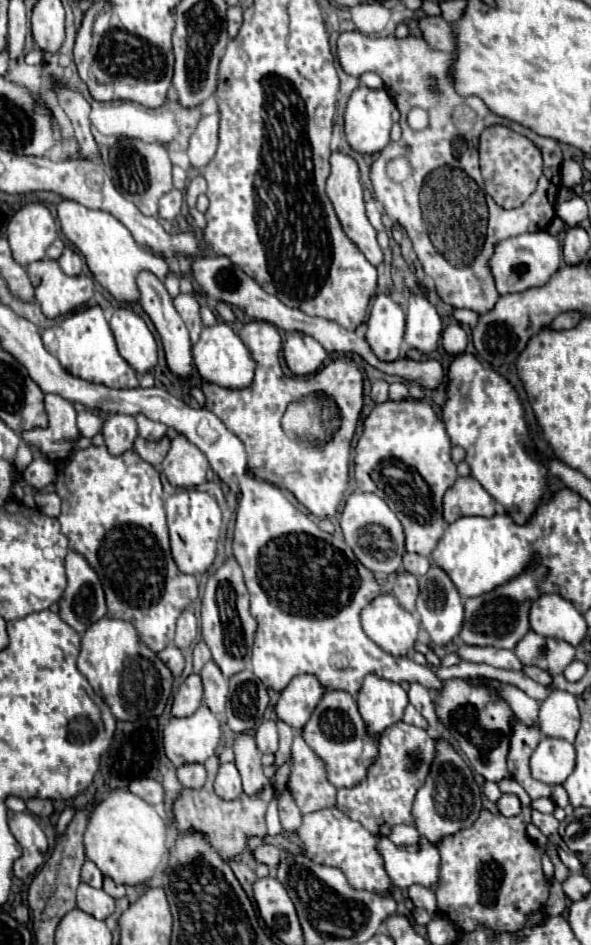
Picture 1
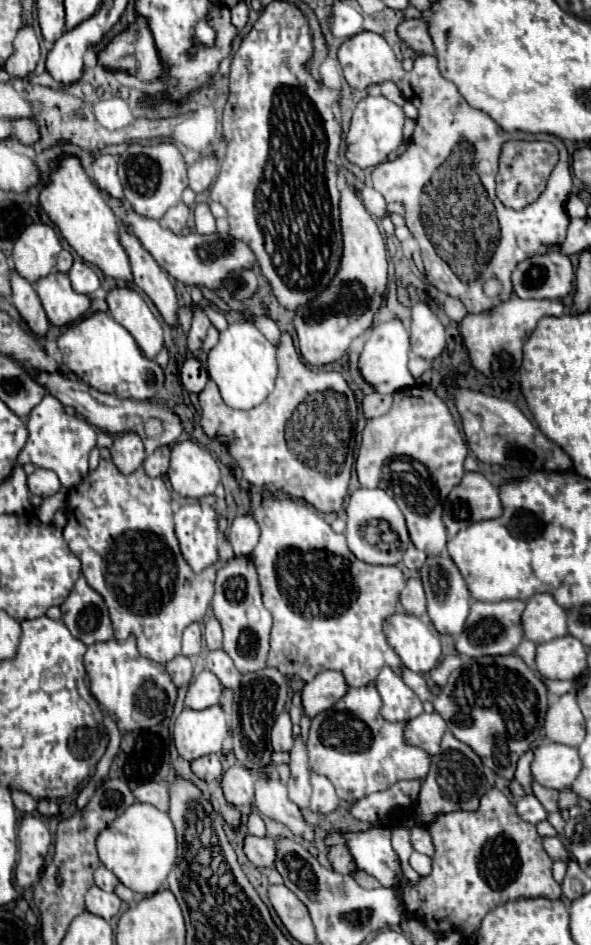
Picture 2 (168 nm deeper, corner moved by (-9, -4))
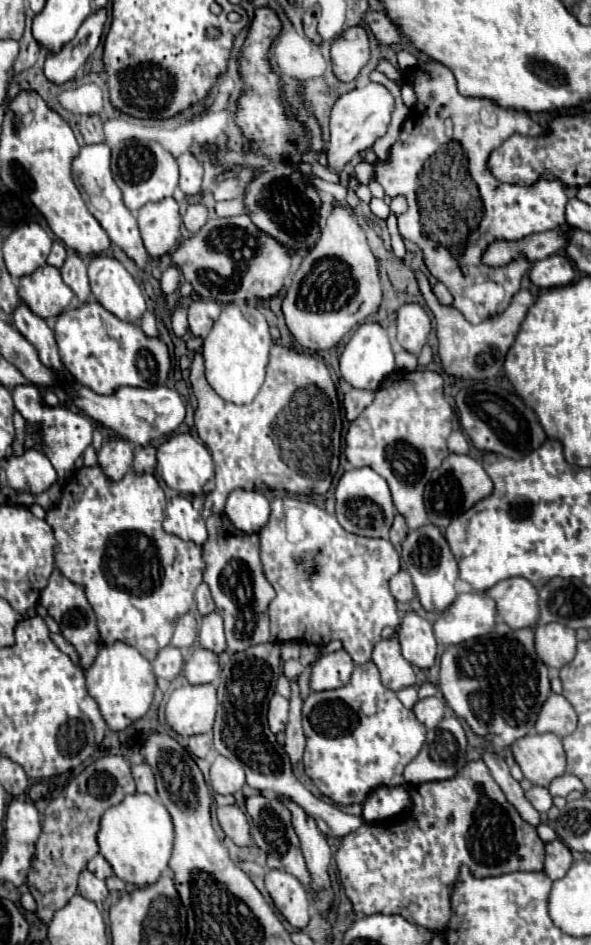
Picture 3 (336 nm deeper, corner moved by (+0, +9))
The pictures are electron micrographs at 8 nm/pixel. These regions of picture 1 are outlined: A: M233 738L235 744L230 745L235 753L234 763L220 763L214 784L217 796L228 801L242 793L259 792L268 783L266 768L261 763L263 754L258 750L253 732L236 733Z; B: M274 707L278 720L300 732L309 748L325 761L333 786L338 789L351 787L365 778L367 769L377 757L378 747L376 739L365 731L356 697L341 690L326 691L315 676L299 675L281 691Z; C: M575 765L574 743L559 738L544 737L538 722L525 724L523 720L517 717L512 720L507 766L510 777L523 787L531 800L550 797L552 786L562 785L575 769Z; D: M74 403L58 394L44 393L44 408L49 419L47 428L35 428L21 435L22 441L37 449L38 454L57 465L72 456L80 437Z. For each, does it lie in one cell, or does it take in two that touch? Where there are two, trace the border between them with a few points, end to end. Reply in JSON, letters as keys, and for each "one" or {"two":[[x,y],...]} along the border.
{"A":{"two":[[234,763],[240,776],[241,789],[244,792]]},"B":{"two":[[325,690],[304,726],[299,731]]},"C":{"two":[[543,736],[530,753],[529,770],[536,779],[551,786]]},"D":"one"}

